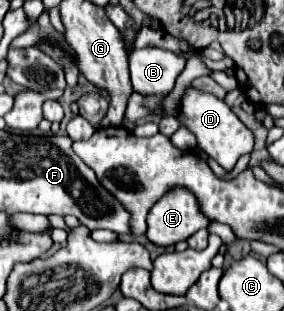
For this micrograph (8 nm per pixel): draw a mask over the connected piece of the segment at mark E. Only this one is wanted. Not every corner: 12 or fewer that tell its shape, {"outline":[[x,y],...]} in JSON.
{"outline":[[180,187],[148,213],[146,237],[174,247],[208,219]]}

